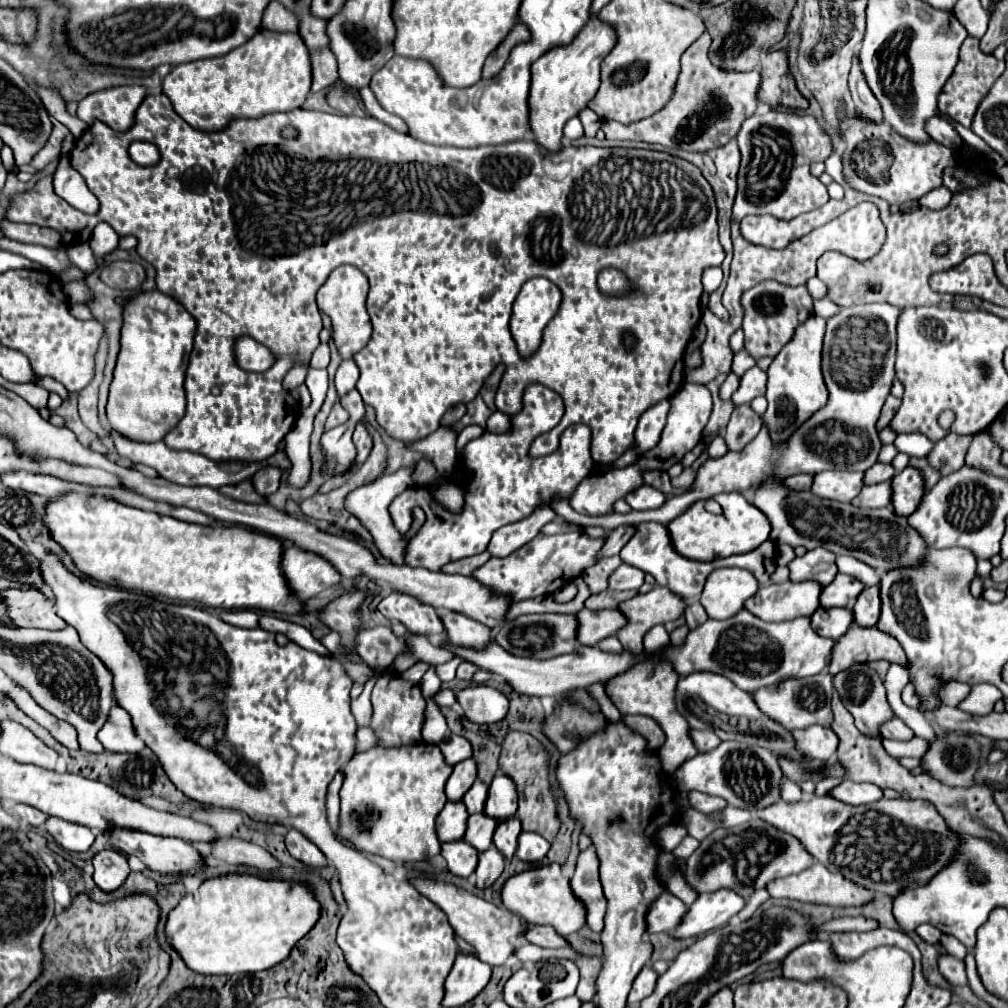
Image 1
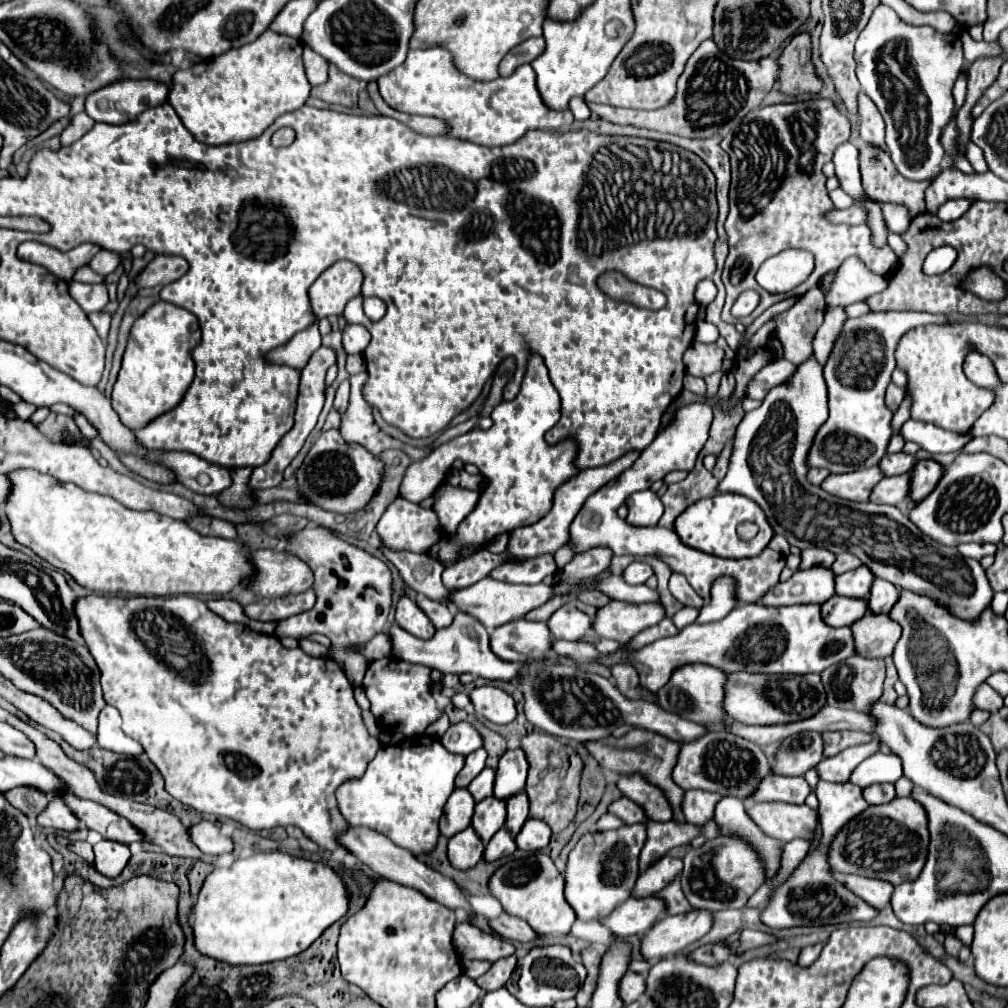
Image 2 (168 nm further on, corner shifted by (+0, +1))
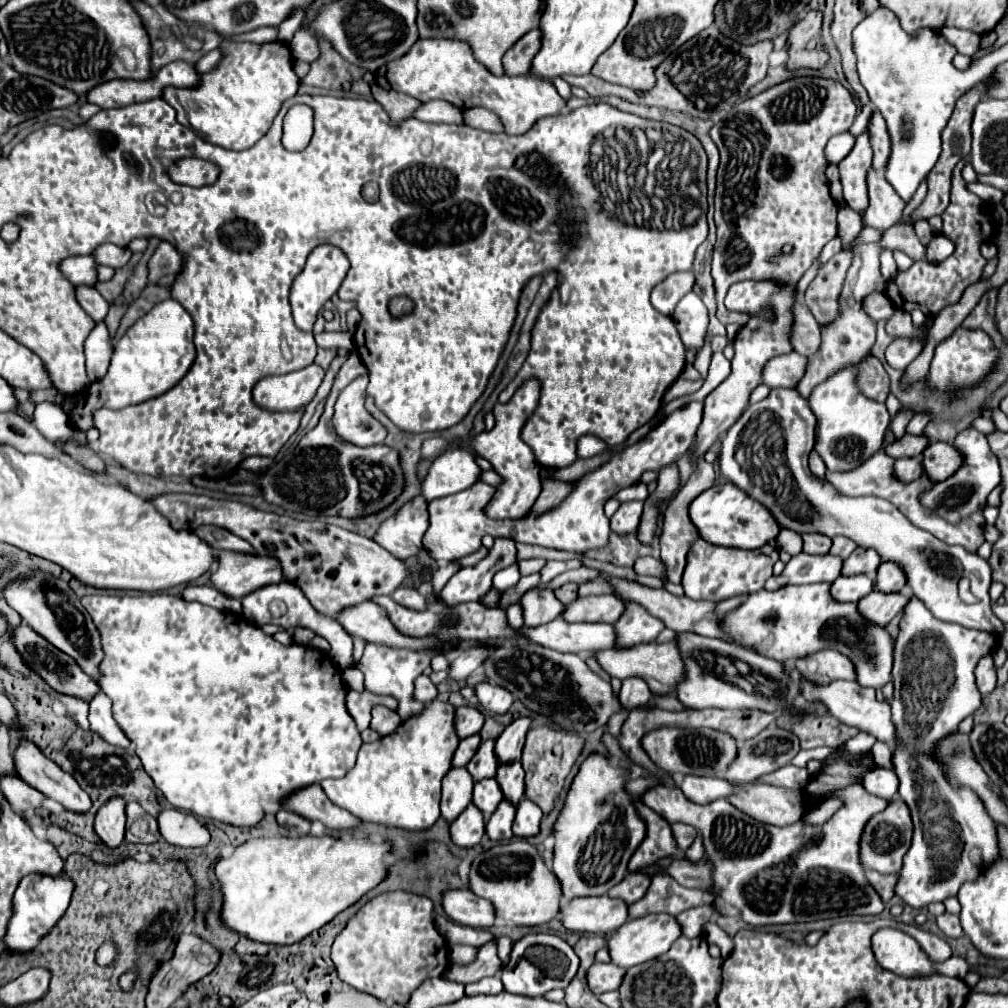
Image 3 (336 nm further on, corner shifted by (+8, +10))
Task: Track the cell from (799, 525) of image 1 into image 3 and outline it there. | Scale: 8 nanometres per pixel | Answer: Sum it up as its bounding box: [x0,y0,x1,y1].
[719,388,1003,632]

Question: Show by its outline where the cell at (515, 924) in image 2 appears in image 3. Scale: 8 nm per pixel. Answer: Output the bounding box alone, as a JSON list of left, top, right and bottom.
[443,890,495,928]

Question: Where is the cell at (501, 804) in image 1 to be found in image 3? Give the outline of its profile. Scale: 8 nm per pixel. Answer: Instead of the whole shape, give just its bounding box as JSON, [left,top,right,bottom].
[495,718,531,764]

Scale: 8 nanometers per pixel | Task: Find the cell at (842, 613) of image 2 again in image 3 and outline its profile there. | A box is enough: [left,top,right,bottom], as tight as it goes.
[831,574,873,604]

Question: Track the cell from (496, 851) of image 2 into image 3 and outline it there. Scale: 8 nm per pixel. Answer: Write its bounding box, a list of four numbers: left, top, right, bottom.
[485,800,515,842]

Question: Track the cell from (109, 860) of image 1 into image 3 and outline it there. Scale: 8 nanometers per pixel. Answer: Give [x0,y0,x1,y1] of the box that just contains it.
[95,798,125,850]

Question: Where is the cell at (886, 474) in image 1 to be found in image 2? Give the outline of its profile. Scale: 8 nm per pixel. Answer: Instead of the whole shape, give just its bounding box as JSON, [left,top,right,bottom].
[879,453,915,475]

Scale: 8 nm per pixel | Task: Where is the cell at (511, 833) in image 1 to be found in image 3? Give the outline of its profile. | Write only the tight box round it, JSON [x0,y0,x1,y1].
[495,762,525,804]

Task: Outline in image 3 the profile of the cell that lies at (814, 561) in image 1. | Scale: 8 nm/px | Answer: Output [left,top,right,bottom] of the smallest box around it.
[803,534,831,554]

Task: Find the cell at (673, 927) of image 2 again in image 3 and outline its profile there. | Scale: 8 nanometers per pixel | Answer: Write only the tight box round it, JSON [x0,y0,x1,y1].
[607,914,681,968]

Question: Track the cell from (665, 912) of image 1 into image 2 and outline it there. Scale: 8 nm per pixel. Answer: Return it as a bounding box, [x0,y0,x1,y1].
[599,897,663,939]

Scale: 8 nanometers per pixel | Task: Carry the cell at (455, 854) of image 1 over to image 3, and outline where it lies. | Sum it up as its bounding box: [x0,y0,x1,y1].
[449,804,485,848]

